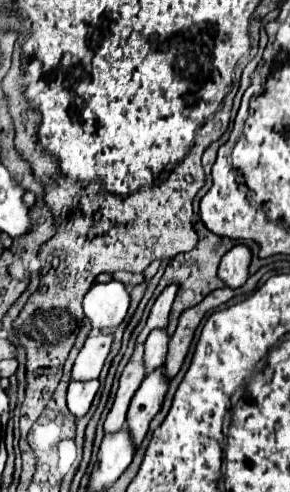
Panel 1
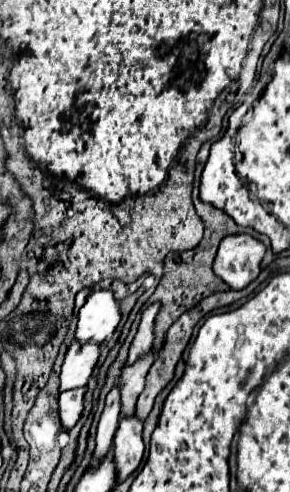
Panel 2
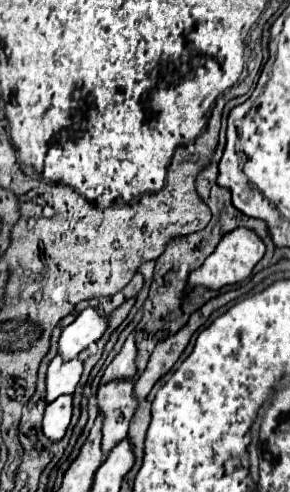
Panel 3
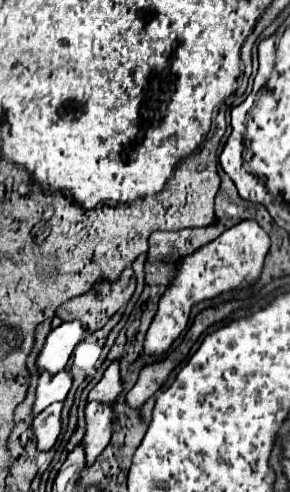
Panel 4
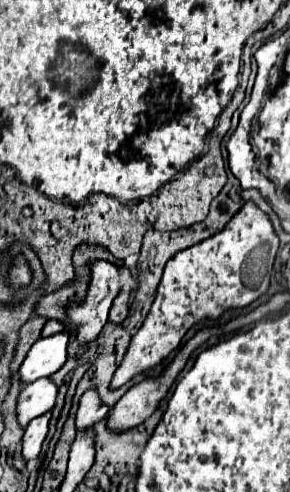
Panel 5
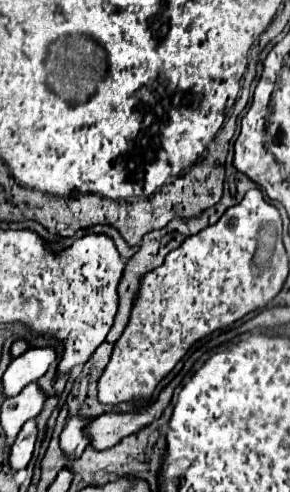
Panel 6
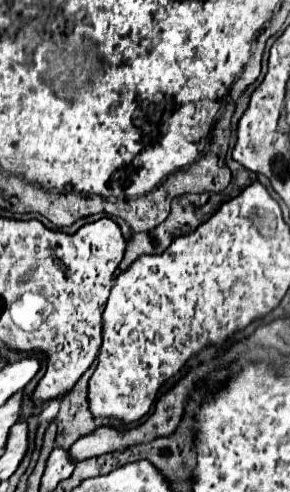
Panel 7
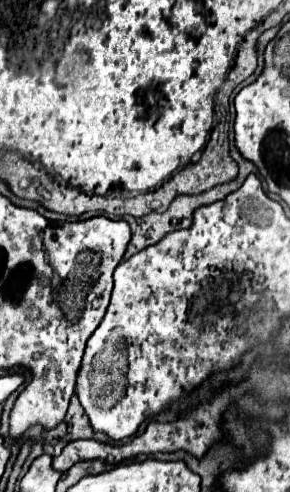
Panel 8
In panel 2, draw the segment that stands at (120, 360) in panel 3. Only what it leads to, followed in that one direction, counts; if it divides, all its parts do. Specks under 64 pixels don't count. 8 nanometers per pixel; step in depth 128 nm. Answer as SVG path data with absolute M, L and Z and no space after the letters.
M152 304L144 310L142 314L142 320L140 320L140 326L138 326L138 332L130 344L130 350L128 350L128 358L126 358L126 364L134 364L138 360L138 356L142 356L144 352L150 352L152 348L152 326L154 326L154 318L156 318L156 312L158 312L160 304Z

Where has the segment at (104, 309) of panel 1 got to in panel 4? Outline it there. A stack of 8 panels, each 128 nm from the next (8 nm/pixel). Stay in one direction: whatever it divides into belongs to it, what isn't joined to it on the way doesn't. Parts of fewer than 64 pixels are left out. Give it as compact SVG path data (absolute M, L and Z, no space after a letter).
M78 320L64 322L54 328L44 342L42 352L36 358L36 368L40 372L60 372L66 368L66 362L74 350L74 346L82 340L84 328Z

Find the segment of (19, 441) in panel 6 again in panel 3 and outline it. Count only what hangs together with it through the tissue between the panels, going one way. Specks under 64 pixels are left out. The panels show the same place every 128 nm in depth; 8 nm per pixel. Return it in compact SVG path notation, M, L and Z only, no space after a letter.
M60 396L52 404L48 404L42 420L44 436L54 444L60 442L70 424L70 416L72 416L72 396Z

